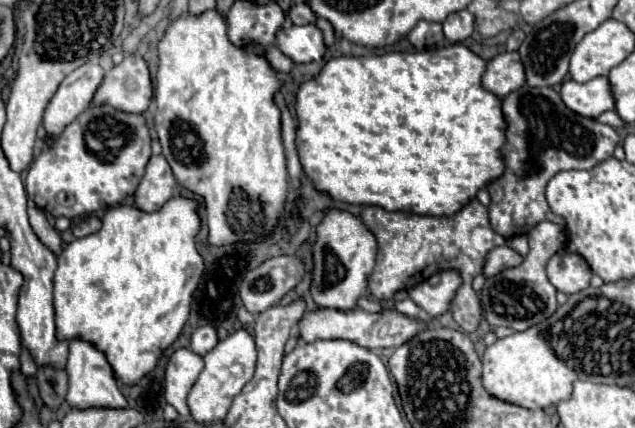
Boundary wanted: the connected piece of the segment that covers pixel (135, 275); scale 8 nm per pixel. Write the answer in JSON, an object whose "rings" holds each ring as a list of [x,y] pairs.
{"rings":[[[176,195],[172,199],[168,199],[160,209],[156,211],[140,211],[136,205],[116,205],[116,207],[108,207],[104,217],[102,217],[102,227],[100,231],[82,237],[82,239],[74,239],[72,243],[68,243],[64,247],[64,251],[58,257],[58,269],[54,275],[54,309],[56,309],[56,329],[58,329],[58,339],[86,339],[90,343],[94,343],[100,351],[106,353],[108,363],[114,369],[114,375],[124,381],[124,383],[136,383],[140,381],[146,373],[150,373],[154,369],[154,365],[158,363],[158,357],[162,355],[164,349],[168,349],[180,335],[184,323],[188,321],[190,315],[190,303],[192,303],[192,295],[200,283],[202,271],[204,271],[204,261],[200,257],[200,253],[196,251],[196,235],[200,231],[200,203],[194,197],[184,197],[184,195]]]}

